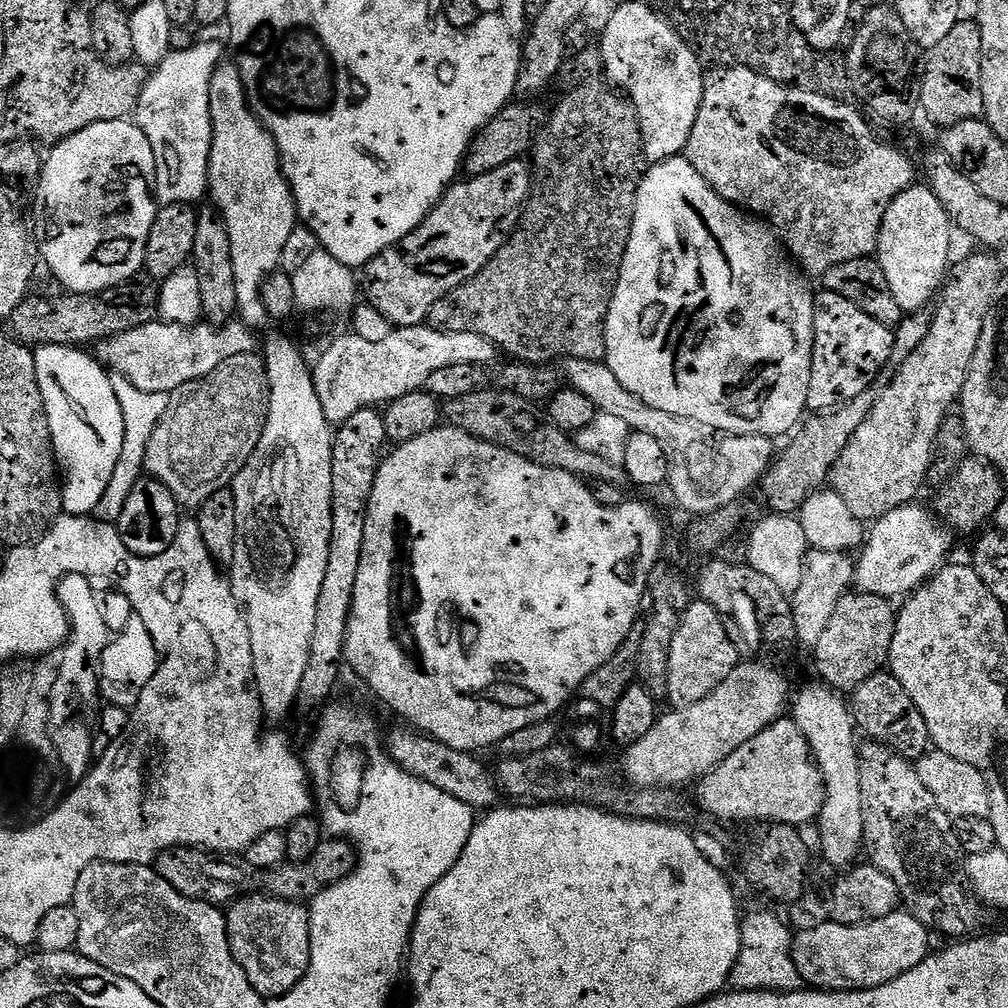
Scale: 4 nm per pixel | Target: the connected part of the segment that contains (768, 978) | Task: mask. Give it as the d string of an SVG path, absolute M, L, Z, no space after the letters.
M756 910L752 913L745 915L741 919L740 926L740 954L739 960L731 971L731 978L729 985L735 991L752 991L752 992L775 992L778 994L790 994L799 991L803 987L802 978L796 970L796 966L792 958L792 946L794 944L793 929L789 929L787 924L778 918L772 912Z

